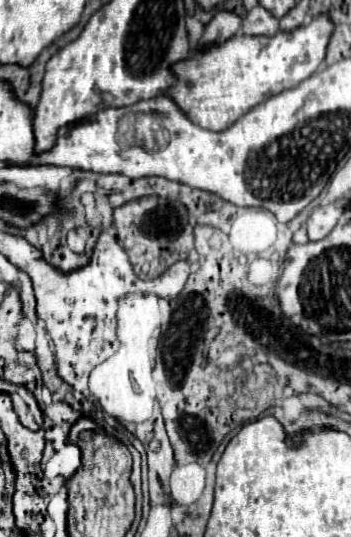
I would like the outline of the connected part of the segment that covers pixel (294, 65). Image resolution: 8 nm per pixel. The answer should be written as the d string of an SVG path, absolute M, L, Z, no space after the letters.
M328 16L314 18L308 26L300 26L294 32L278 32L272 38L266 36L238 36L230 38L220 46L212 46L206 52L194 52L192 58L174 64L174 72L178 84L170 88L166 94L182 108L182 112L198 126L206 130L226 130L230 128L240 116L244 116L256 104L268 100L270 94L280 94L282 90L298 86L302 80L312 76L326 56L326 44L330 40L330 32L334 26L330 24Z

